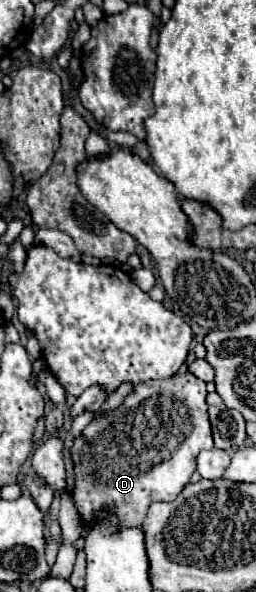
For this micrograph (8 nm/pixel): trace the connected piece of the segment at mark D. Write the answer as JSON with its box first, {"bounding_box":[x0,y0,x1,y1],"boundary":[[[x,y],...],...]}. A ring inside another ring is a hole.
{"bounding_box":[72,370,214,526],"boundary":[[[182,370],[168,380],[148,380],[136,384],[120,408],[116,408],[104,418],[92,420],[86,426],[82,436],[76,438],[72,446],[72,458],[76,468],[76,488],[72,498],[76,502],[82,522],[94,522],[94,512],[102,504],[108,504],[110,510],[100,510],[96,514],[96,520],[104,518],[108,512],[114,512],[122,526],[140,526],[152,502],[172,502],[182,492],[182,488],[190,482],[192,472],[196,470],[198,452],[202,448],[214,446],[206,394],[206,384],[194,378],[194,374]]]}

